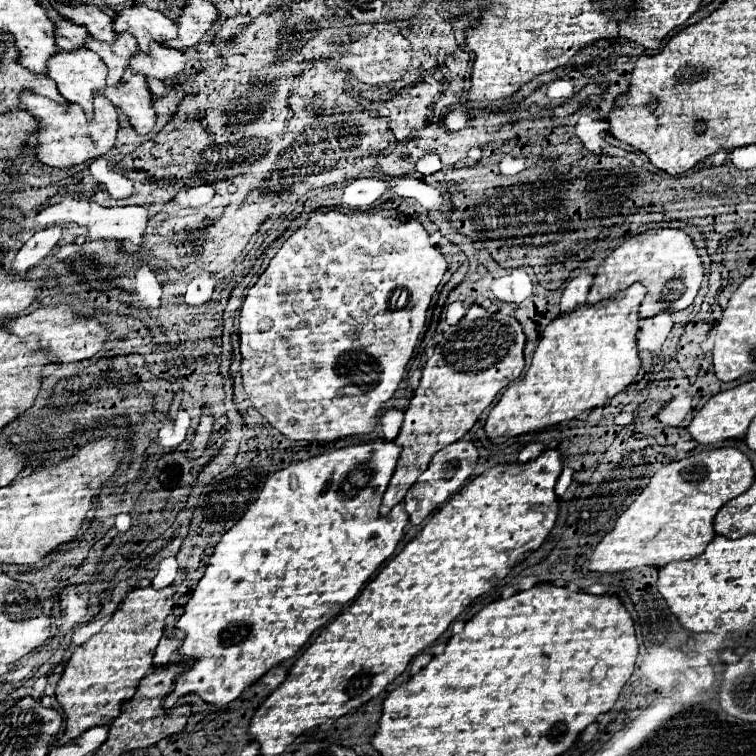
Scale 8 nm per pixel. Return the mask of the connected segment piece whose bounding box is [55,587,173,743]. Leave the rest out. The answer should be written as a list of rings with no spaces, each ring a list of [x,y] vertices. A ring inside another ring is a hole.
[[[153,587],[133,589],[127,593],[121,611],[115,611],[111,621],[73,653],[55,689],[55,697],[65,711],[65,733],[59,743],[77,739],[91,727],[109,725],[121,713],[121,705],[133,697],[139,681],[153,669],[153,653],[171,609],[173,587],[159,591]]]

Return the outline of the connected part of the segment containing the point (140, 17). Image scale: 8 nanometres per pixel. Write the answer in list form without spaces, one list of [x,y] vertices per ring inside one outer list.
[[[133,5],[117,13],[117,17],[113,19],[113,29],[117,33],[129,31],[137,39],[139,49],[147,49],[151,39],[161,41],[173,39],[177,35],[177,25],[169,17],[143,5]]]

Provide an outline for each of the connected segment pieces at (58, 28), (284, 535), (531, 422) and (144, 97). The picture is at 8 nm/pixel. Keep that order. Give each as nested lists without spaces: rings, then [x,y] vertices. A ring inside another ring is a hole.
[[[61,19],[55,23],[55,43],[59,49],[79,49],[85,47],[87,39],[87,29],[83,25],[77,25],[73,21]]]
[[[391,441],[349,445],[293,463],[267,479],[257,501],[217,543],[203,579],[175,625],[183,633],[179,653],[191,659],[191,667],[177,677],[163,705],[173,707],[179,697],[189,693],[197,693],[209,705],[235,701],[269,669],[297,655],[317,629],[359,595],[373,573],[393,555],[409,523],[403,503],[395,505],[387,517],[379,517],[381,497],[399,453],[401,447]]]
[[[641,283],[597,305],[579,305],[571,315],[551,321],[539,341],[533,363],[521,381],[511,383],[499,403],[489,411],[485,435],[491,443],[541,431],[579,417],[587,409],[603,407],[637,375],[641,361],[635,335],[639,331],[639,305],[647,289]]]
[[[125,69],[121,77],[121,85],[105,87],[101,93],[127,115],[127,119],[131,121],[137,133],[145,135],[153,129],[157,117],[151,103],[151,91],[147,87],[145,77],[141,77],[141,73],[133,73],[131,69]]]

